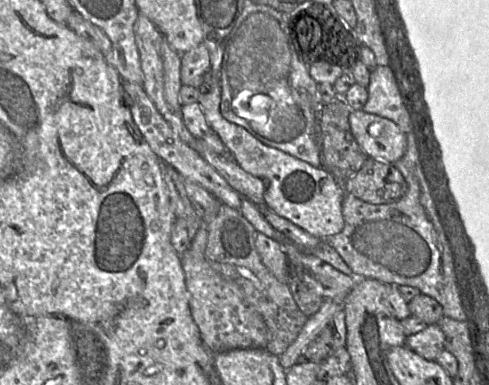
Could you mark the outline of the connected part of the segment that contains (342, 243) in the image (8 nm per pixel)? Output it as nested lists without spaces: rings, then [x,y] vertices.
[[[411,132],[406,134],[403,156],[392,165],[401,172],[406,182],[404,195],[396,202],[375,205],[346,194],[342,200],[343,229],[323,241],[335,249],[355,277],[416,288],[421,294],[435,299],[441,305],[444,316],[464,321],[450,252],[421,172]]]

